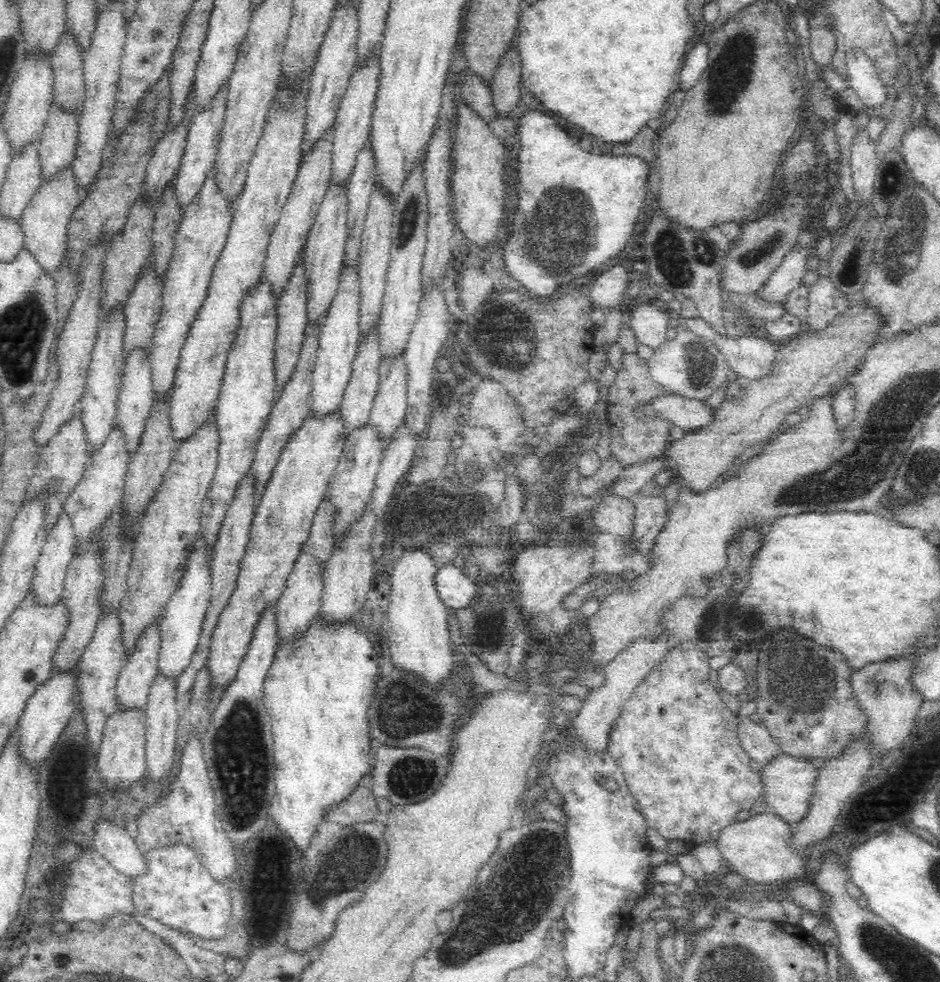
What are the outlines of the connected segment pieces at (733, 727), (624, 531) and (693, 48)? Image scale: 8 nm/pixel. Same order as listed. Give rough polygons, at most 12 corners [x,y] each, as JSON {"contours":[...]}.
{"contours":[[[682,645],[621,704],[607,748],[651,828],[717,842],[759,768]],[[612,499],[594,518],[596,527],[622,540],[633,534],[635,506]],[[706,42],[690,46],[676,74],[676,89],[691,91],[707,66]]]}

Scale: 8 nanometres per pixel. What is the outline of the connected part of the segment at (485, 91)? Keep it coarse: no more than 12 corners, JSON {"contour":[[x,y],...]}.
{"contour":[[475,74],[461,85],[459,99],[489,124],[497,117],[491,89]]}

